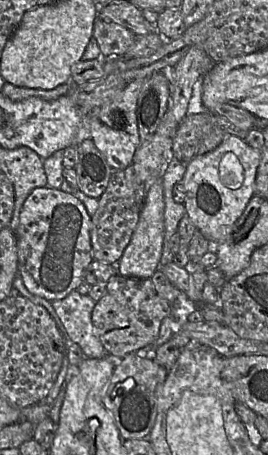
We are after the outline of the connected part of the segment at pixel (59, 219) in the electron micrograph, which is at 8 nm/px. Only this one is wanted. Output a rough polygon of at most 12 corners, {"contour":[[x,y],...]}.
{"contour":[[49,186],[16,231],[28,291],[65,298],[94,260],[91,216]]}

